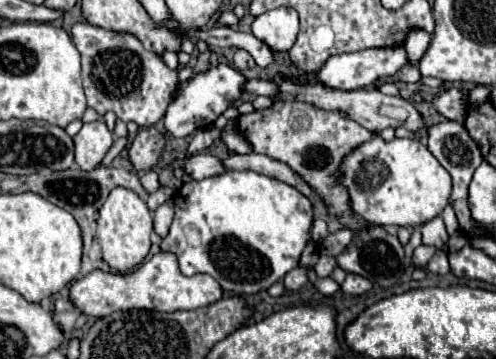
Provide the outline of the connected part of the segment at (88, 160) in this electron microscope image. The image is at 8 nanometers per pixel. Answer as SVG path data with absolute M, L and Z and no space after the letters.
M104 120L84 124L82 130L74 136L76 164L82 170L94 170L110 146L112 146L112 134L108 132Z

